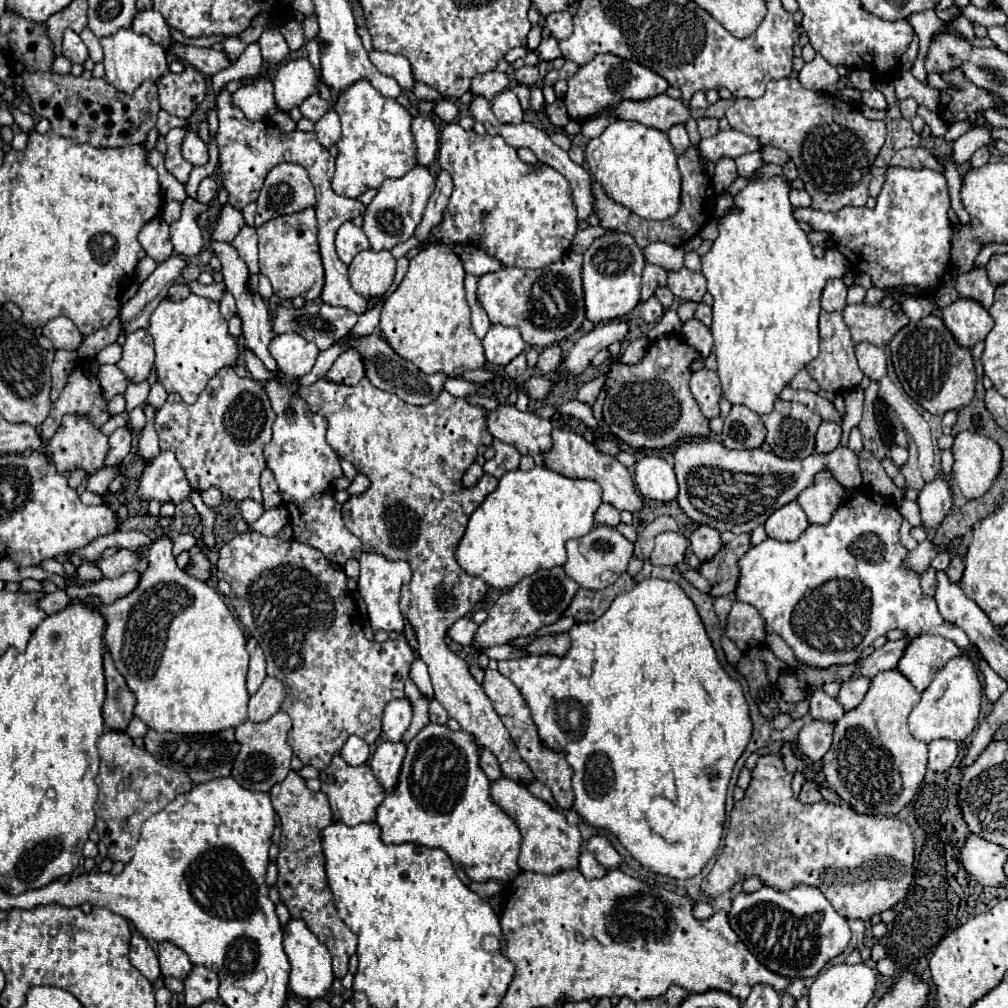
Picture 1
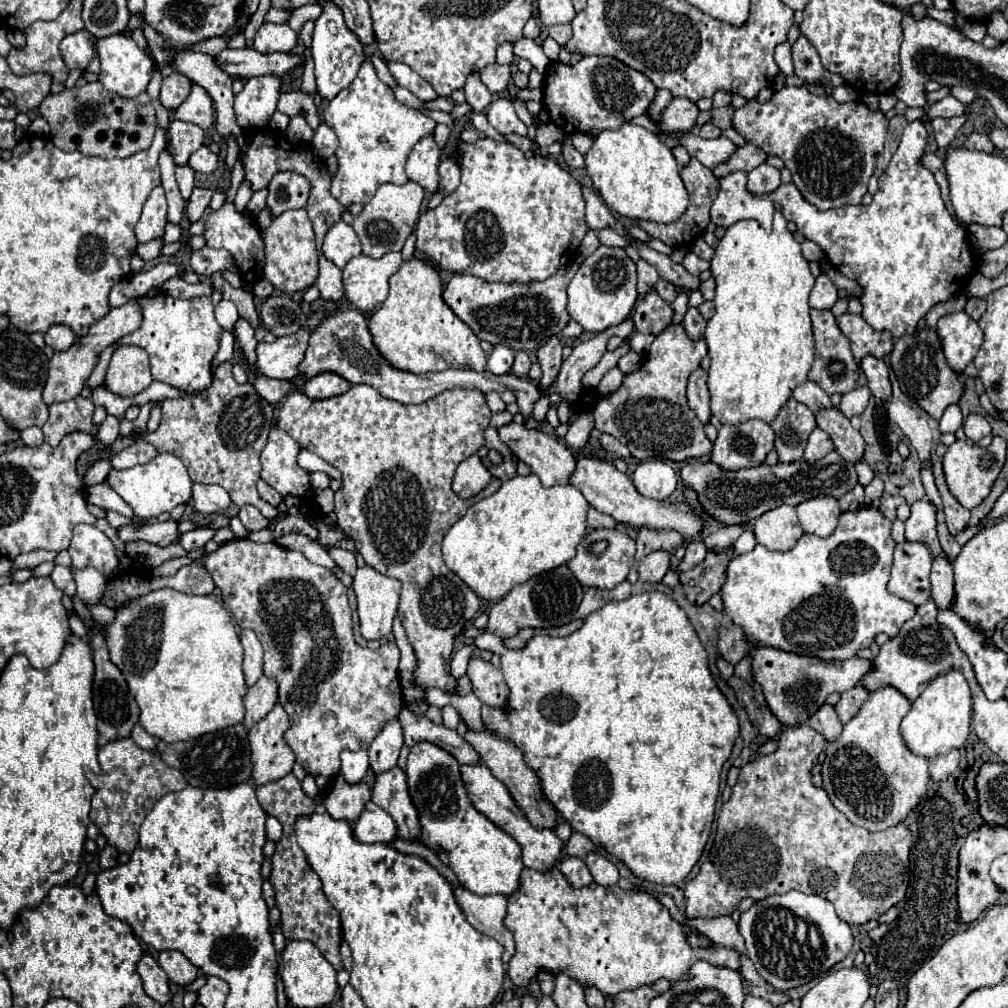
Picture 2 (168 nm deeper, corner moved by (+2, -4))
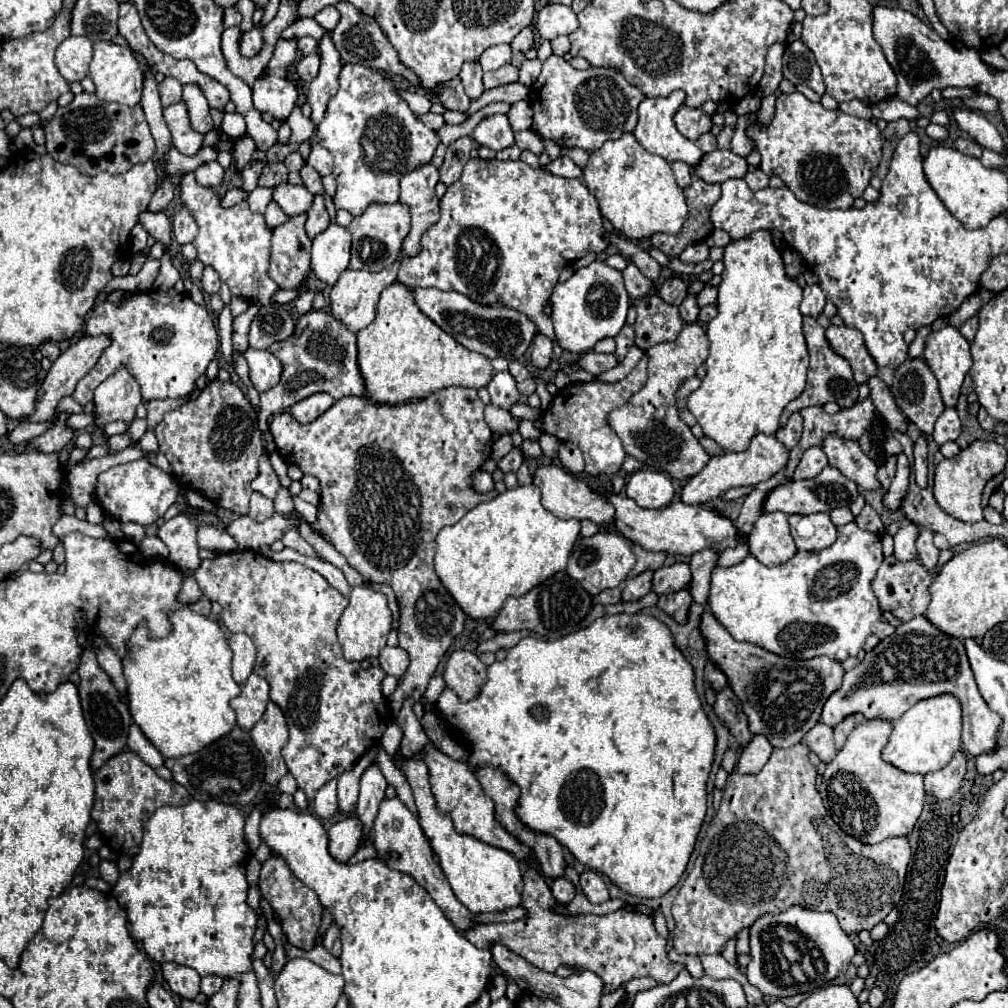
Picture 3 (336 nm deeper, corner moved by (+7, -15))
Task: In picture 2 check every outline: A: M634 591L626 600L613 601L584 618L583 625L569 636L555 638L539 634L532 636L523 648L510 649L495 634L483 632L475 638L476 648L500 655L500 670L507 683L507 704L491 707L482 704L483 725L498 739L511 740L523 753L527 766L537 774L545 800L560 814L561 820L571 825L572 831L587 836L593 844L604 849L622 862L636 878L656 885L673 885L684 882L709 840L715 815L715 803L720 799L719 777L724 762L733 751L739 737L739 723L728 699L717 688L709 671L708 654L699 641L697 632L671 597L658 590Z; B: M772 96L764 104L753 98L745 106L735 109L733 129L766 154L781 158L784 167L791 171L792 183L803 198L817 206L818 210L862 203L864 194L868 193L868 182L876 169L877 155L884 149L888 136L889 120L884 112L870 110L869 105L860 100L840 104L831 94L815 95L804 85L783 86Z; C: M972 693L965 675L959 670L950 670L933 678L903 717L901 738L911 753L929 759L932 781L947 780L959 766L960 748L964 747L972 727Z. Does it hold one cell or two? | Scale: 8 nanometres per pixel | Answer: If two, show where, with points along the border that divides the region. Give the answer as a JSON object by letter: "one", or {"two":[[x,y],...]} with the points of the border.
{"A":"one","B":"one","C":{"two":[[959,749],[954,748],[929,759]]}}

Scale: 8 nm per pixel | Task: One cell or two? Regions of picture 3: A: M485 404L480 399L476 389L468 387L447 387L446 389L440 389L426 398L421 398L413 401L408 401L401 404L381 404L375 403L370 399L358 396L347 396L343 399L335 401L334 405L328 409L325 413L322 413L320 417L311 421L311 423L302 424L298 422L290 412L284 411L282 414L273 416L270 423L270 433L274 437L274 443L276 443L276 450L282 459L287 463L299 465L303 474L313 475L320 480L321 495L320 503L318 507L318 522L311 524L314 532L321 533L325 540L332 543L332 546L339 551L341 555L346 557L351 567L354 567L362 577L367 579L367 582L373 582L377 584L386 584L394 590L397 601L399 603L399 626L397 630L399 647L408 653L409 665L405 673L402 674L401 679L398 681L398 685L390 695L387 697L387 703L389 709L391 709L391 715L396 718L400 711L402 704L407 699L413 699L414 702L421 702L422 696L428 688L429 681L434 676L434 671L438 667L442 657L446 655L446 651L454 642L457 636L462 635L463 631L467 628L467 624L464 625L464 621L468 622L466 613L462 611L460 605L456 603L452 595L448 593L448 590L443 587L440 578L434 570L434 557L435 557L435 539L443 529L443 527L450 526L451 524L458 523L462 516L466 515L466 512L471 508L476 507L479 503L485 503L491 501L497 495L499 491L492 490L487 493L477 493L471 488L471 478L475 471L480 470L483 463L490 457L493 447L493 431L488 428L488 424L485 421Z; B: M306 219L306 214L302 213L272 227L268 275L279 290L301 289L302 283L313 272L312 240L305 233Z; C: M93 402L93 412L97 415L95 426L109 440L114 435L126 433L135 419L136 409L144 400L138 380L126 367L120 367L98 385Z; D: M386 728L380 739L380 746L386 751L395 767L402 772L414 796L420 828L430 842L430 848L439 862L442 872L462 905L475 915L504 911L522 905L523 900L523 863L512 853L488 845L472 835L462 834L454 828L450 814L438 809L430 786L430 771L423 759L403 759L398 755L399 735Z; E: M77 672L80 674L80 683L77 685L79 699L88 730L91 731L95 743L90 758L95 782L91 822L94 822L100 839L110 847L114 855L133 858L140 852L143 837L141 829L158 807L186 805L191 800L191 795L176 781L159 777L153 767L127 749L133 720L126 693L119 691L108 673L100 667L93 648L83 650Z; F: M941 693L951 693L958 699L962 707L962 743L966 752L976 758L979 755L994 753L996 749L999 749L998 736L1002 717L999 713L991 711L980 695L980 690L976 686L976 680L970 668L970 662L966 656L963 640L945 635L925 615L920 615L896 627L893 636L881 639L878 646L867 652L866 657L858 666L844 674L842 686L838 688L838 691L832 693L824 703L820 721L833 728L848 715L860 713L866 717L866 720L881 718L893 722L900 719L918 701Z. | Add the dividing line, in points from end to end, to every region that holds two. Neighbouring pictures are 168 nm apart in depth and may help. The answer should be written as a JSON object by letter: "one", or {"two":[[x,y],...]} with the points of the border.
{"A":"one","B":"one","C":{"two":[[128,424],[118,419],[107,422],[102,427],[102,430]]},"D":"one","E":{"two":[[126,748],[110,756],[93,771]]},"F":"one"}

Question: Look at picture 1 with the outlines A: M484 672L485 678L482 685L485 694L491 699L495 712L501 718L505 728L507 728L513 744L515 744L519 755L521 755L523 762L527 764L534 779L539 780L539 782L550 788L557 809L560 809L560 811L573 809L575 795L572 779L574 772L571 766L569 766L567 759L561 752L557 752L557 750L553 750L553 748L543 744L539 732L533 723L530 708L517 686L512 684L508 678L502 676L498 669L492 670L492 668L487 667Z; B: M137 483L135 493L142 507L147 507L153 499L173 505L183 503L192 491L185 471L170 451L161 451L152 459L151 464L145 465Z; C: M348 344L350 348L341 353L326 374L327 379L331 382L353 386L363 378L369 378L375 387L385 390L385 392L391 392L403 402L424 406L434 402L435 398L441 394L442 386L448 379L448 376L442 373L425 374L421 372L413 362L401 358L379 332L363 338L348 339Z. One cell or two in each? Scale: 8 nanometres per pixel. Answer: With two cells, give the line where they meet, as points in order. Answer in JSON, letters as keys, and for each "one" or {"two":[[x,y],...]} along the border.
{"A":"one","B":"one","C":{"two":[[350,347],[354,347],[360,353],[366,377]]}}

